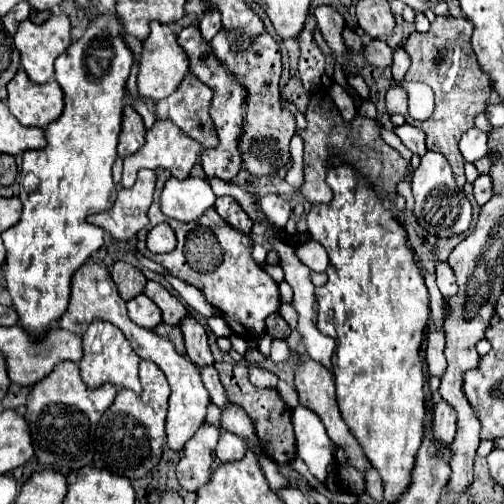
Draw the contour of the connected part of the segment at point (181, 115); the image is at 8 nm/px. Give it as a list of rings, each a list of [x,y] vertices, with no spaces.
[[[188,73],[176,93],[168,97],[170,121],[176,123],[186,135],[200,141],[204,147],[216,145],[216,131],[212,131],[212,119],[208,115],[212,89]]]

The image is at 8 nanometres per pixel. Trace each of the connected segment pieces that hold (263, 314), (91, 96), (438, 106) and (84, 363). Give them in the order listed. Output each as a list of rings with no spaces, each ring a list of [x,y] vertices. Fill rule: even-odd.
[[[158,169],[156,175],[158,175],[158,183],[156,183],[156,191],[154,191],[154,203],[148,211],[150,225],[136,233],[138,251],[144,257],[162,265],[170,275],[198,287],[204,293],[206,301],[222,313],[228,327],[236,335],[240,335],[246,341],[260,339],[266,331],[266,323],[264,323],[266,317],[272,313],[278,313],[282,301],[280,301],[278,283],[252,259],[252,239],[248,235],[244,235],[242,231],[236,231],[232,225],[228,225],[216,213],[214,207],[210,207],[208,211],[204,211],[204,215],[200,219],[190,221],[190,223],[168,219],[160,211],[160,193],[162,193],[166,179],[170,177],[170,171]],[[162,221],[168,221],[172,225],[172,229],[176,231],[176,237],[178,237],[178,245],[172,253],[156,255],[146,249],[146,233]]]
[[[116,13],[98,15],[84,35],[56,59],[56,81],[64,91],[64,111],[46,127],[48,145],[38,151],[24,151],[25,177],[18,195],[24,211],[20,221],[2,233],[2,241],[8,251],[4,263],[6,287],[20,315],[20,325],[34,337],[40,337],[52,327],[52,321],[64,315],[74,271],[104,243],[104,229],[90,225],[86,217],[110,209],[116,199],[112,165],[126,81],[136,61],[136,53],[126,45],[122,33],[122,21]]]
[[[436,17],[436,21],[430,25],[428,33],[412,33],[408,37],[408,43],[404,45],[404,51],[408,53],[412,65],[404,77],[404,81],[422,81],[432,87],[436,95],[434,113],[426,121],[416,121],[408,115],[408,93],[406,89],[388,89],[386,93],[386,109],[388,113],[402,113],[406,117],[408,125],[420,127],[426,133],[426,145],[432,151],[442,153],[454,171],[454,179],[458,187],[462,189],[466,183],[464,177],[464,157],[458,149],[458,141],[464,131],[468,131],[474,125],[474,117],[486,109],[486,101],[492,93],[490,79],[480,71],[476,63],[476,53],[470,45],[472,37],[472,21],[464,17]]]
[[[96,319],[96,323],[92,323],[88,327],[88,331],[84,333],[84,357],[80,359],[78,367],[80,367],[80,375],[82,375],[82,381],[96,389],[100,387],[102,383],[112,383],[114,387],[118,389],[132,389],[136,393],[142,391],[140,387],[140,381],[138,381],[138,363],[140,363],[140,357],[136,355],[136,351],[130,347],[128,339],[124,337],[124,333],[108,323],[108,321],[100,321]]]

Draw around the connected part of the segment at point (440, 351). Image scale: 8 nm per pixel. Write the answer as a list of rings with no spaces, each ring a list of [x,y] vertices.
[[[432,329],[428,333],[428,345],[426,345],[426,363],[430,369],[430,375],[442,375],[446,367],[444,359],[444,329]]]

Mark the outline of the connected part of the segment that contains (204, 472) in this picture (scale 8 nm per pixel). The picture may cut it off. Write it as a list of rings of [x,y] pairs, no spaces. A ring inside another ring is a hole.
[[[206,423],[188,441],[188,447],[184,447],[182,457],[176,465],[176,477],[188,493],[198,493],[198,489],[210,481],[218,435],[220,431]]]

